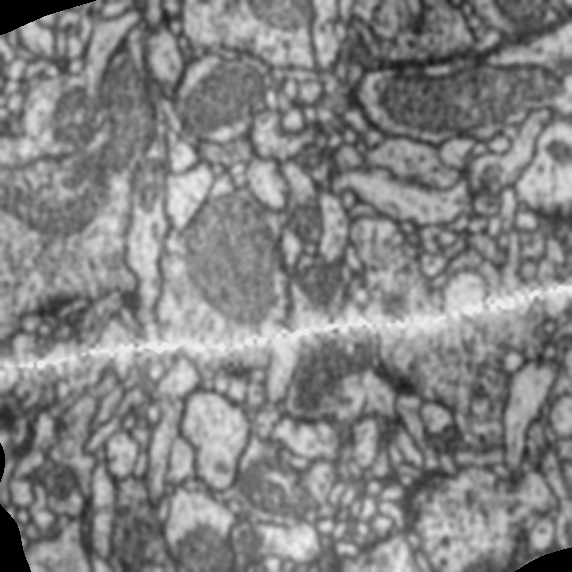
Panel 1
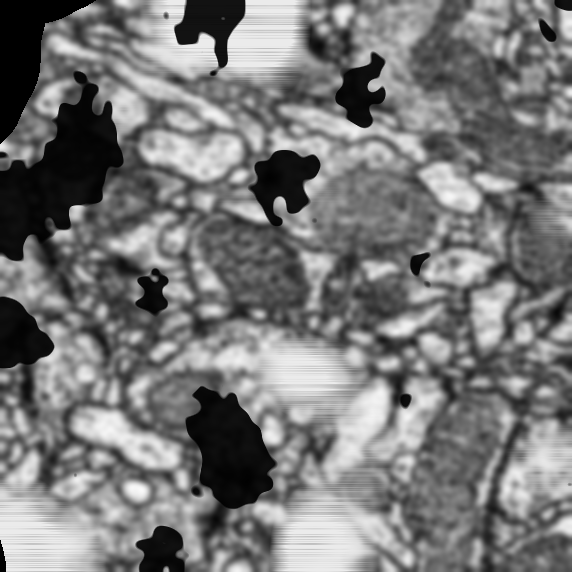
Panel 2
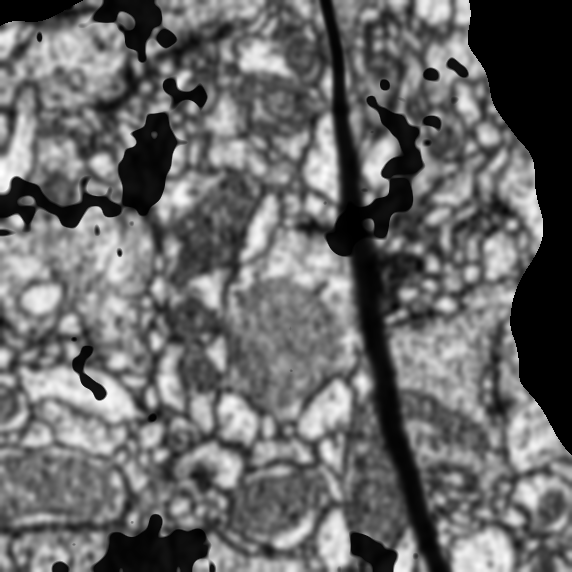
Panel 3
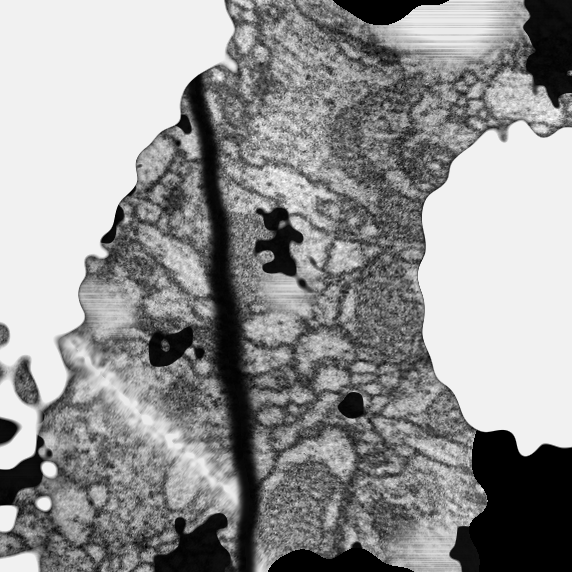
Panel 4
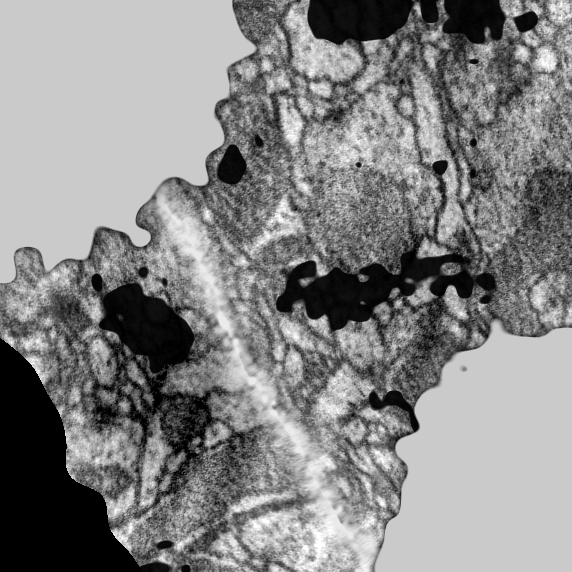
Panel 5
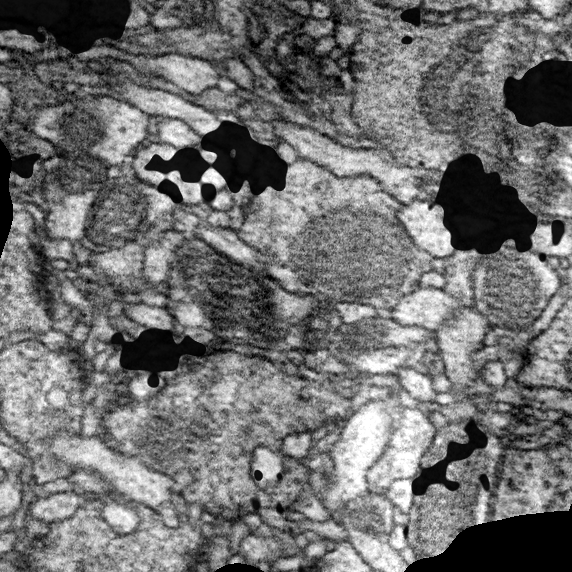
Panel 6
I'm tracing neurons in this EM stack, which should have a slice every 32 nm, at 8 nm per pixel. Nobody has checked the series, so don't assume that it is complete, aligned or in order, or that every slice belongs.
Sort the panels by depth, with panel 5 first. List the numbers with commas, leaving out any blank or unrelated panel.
5, 2, 6, 3, 1, 4

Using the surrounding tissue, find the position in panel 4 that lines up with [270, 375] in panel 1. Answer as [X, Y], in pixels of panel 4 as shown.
[159, 231]

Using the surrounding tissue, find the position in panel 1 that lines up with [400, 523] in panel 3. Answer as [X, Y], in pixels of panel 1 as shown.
[108, 86]

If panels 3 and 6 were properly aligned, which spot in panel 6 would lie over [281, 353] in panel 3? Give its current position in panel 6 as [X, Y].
[364, 257]

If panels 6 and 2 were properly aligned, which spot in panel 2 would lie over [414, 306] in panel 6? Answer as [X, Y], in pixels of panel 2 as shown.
[443, 263]

